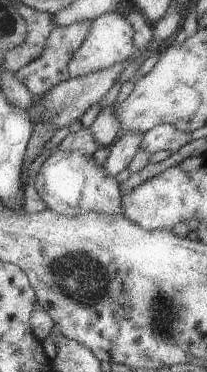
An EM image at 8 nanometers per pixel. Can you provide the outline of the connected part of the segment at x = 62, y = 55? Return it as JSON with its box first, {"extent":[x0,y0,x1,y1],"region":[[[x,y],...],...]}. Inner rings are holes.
{"extent":[16,20,92,97],"region":[[[84,20],[73,23],[68,27],[55,27],[43,54],[38,59],[35,59],[27,66],[21,68],[21,70],[18,70],[16,72],[16,77],[19,78],[25,86],[30,88],[30,91],[35,97],[37,95],[44,95],[54,86],[68,81],[72,77],[68,64],[72,61],[75,53],[83,46],[84,40],[87,38],[91,26],[92,20]]]}

